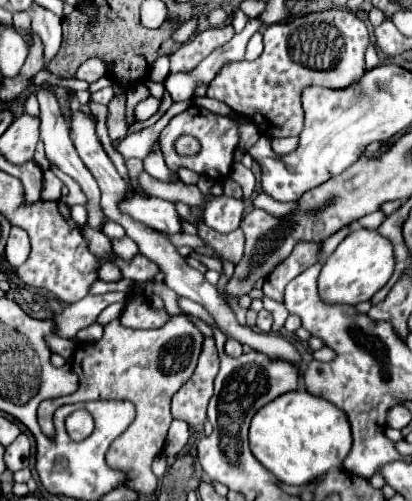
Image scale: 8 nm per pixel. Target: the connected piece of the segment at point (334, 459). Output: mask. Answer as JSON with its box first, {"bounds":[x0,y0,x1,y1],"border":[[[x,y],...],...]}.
{"bounds":[250,389,352,485],"border":[[[302,389],[284,393],[264,405],[250,423],[250,451],[254,457],[282,483],[286,485],[306,485],[322,479],[332,467],[342,467],[342,461],[352,449],[352,433],[346,413],[322,397],[314,397]]]}

